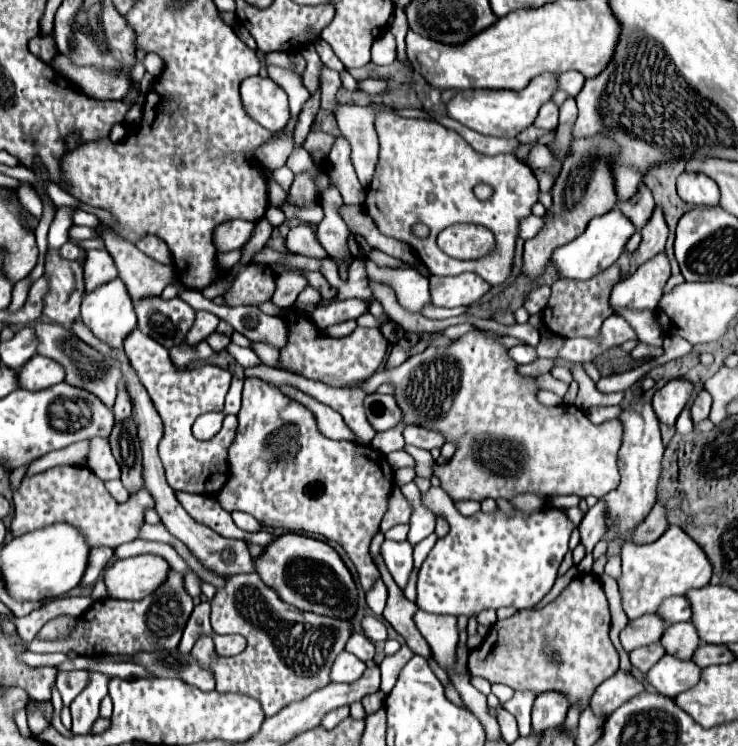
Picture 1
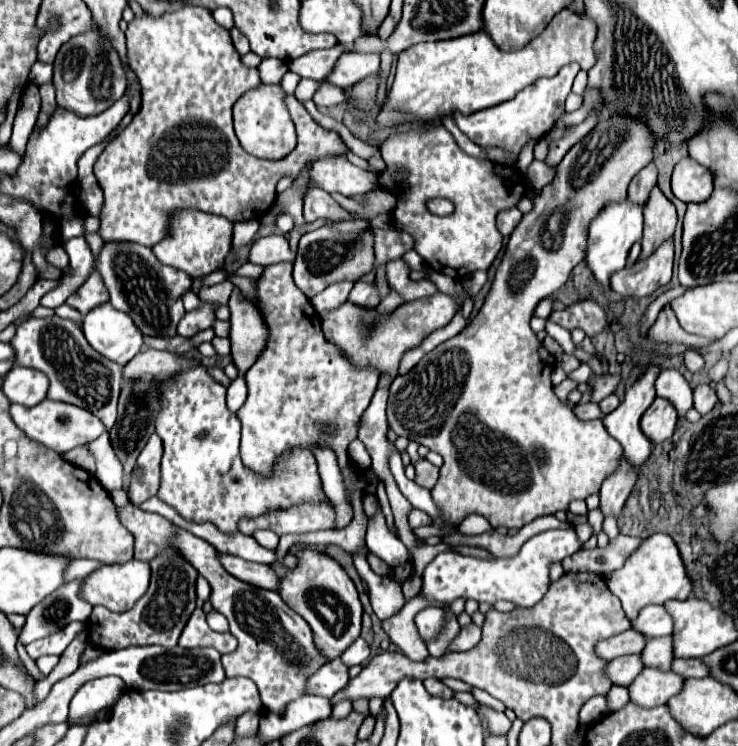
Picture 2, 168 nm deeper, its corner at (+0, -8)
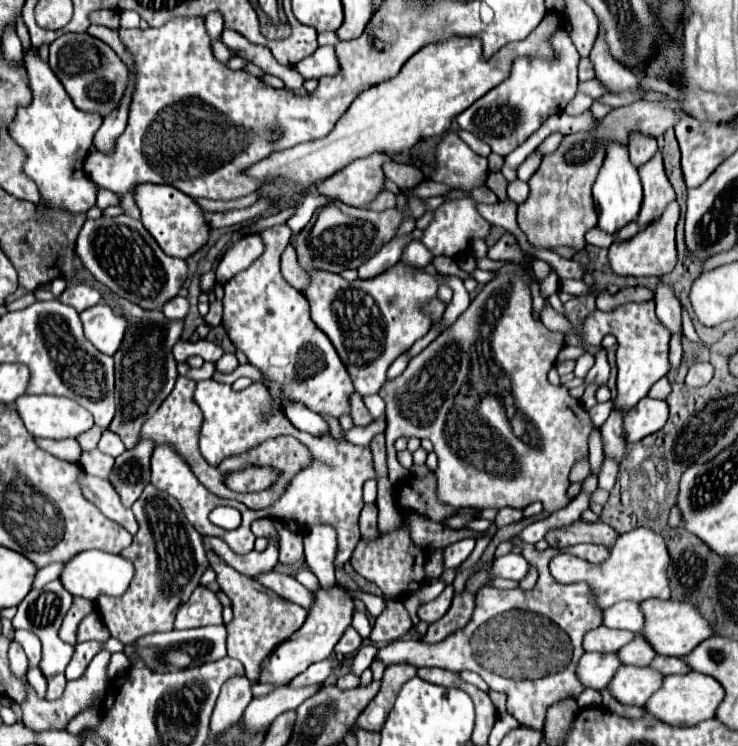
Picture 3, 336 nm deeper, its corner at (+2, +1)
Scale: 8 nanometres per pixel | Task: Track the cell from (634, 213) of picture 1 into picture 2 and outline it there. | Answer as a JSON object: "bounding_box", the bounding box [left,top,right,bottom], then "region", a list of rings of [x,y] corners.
{"bounding_box":[629,165,657,207],"region":[[[647,165],[645,169],[641,169],[635,177],[633,177],[633,181],[631,181],[631,185],[629,185],[629,201],[631,203],[635,203],[635,205],[639,205],[639,207],[645,207],[647,205],[647,199],[649,199],[649,193],[651,193],[651,189],[655,187],[655,183],[657,183],[657,177],[655,177],[655,165]]]}

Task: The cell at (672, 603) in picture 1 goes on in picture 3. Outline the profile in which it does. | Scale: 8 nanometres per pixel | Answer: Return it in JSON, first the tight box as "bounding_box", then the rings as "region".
{"bounding_box":[603,602,643,632],"region":[[[619,602],[607,610],[603,610],[603,626],[607,628],[625,628],[631,632],[639,632],[643,628],[643,616],[637,602]]]}

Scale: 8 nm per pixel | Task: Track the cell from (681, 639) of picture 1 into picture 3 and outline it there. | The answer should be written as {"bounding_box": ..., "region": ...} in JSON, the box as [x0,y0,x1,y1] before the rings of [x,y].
{"bounding_box":[617,636,655,666],"region":[[[635,636],[625,648],[621,648],[617,652],[621,664],[631,664],[631,666],[649,666],[649,662],[653,660],[655,652],[653,648],[649,648],[649,644],[641,638]]]}

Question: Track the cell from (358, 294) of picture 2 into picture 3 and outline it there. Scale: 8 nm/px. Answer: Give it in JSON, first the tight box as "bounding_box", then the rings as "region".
{"bounding_box":[359,234,411,278],"region":[[[403,234],[399,238],[393,238],[389,244],[385,244],[369,262],[361,264],[359,268],[359,278],[373,278],[381,272],[385,272],[389,266],[397,264],[401,258],[401,252],[405,244],[411,242],[411,234]]]}

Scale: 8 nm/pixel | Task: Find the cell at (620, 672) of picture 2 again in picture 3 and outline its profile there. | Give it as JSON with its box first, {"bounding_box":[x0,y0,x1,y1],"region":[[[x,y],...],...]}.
{"bounding_box":[577,654,619,690],"region":[[[583,654],[577,664],[577,678],[585,688],[601,690],[609,684],[619,666],[617,654]]]}

